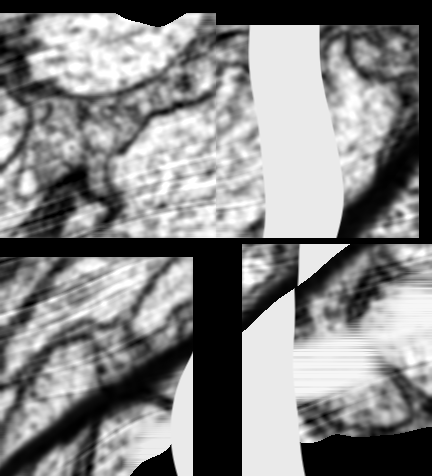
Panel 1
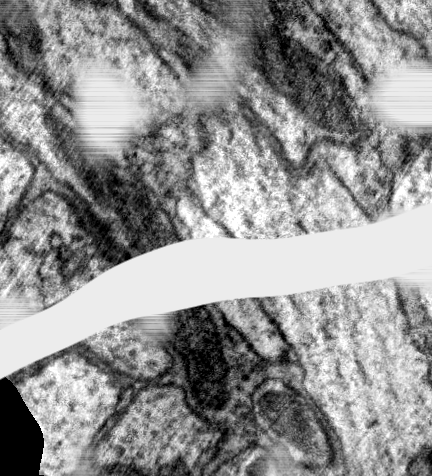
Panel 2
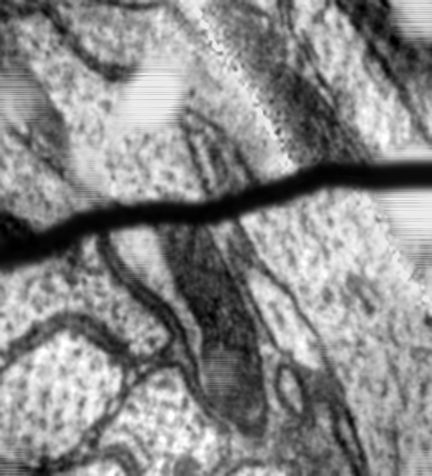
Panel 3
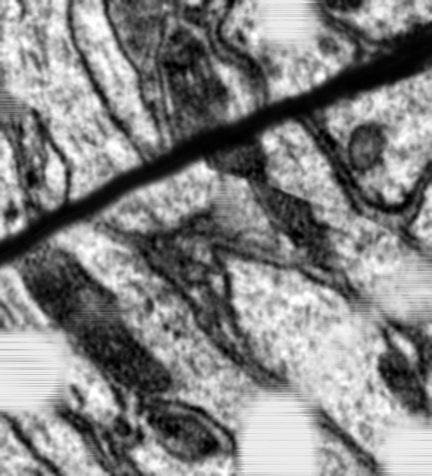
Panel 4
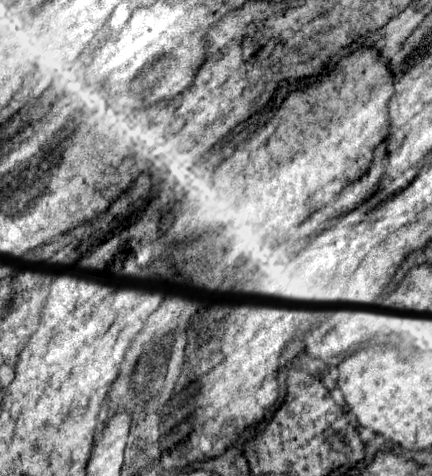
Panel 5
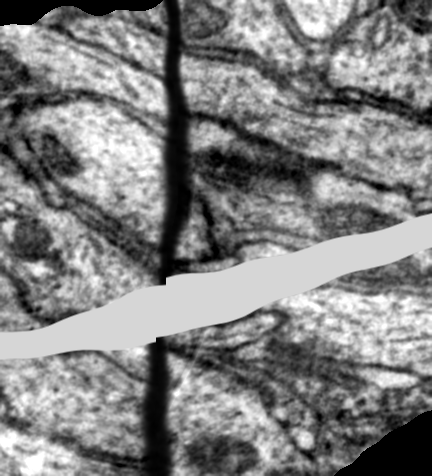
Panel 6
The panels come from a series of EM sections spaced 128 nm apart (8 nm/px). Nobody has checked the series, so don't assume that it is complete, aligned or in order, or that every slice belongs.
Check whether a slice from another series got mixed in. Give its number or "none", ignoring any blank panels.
none

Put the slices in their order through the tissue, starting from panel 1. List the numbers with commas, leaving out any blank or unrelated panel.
1, 2, 3, 4, 5, 6

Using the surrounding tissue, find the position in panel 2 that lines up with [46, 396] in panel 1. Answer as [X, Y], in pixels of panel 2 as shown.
[124, 48]

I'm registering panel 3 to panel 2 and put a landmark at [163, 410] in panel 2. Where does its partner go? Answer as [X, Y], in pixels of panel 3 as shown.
[179, 386]

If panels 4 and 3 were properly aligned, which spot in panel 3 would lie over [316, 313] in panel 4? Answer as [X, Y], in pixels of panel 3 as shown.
[131, 193]

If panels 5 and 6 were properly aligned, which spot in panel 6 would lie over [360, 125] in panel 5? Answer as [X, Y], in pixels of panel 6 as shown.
[53, 113]

